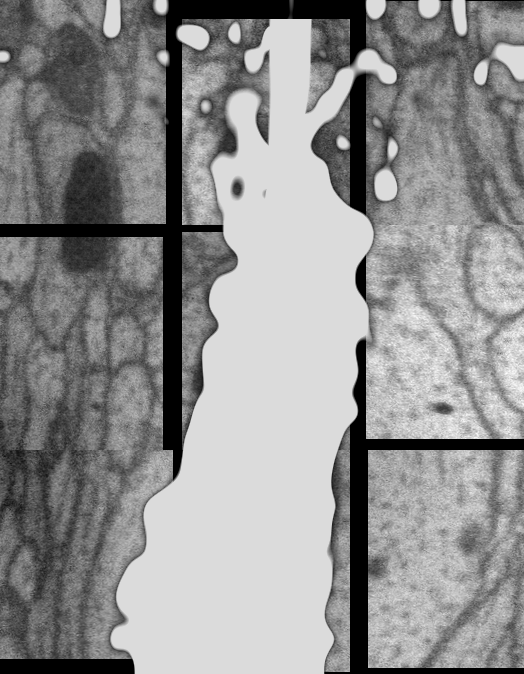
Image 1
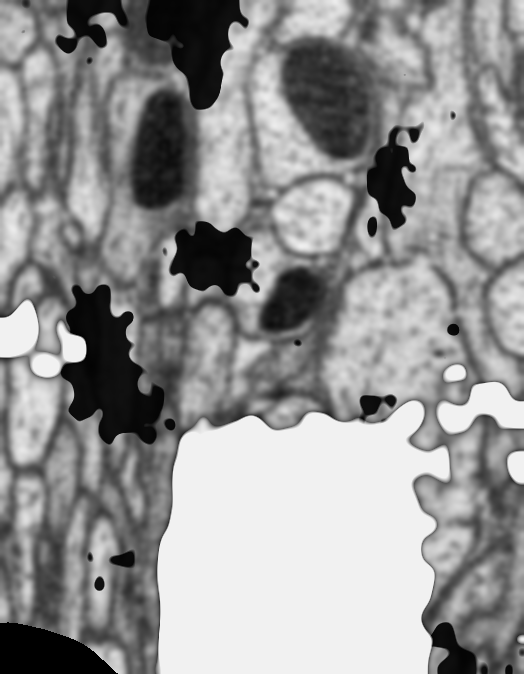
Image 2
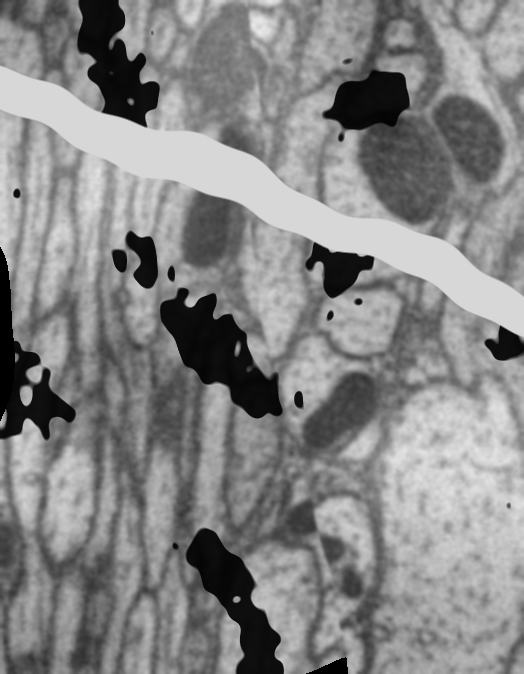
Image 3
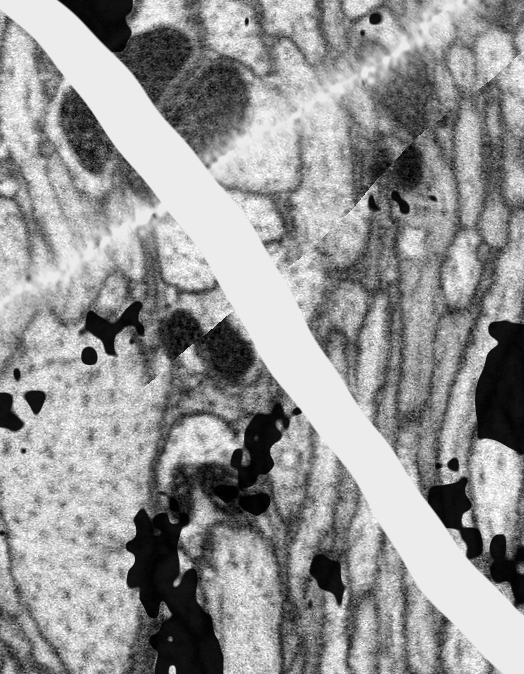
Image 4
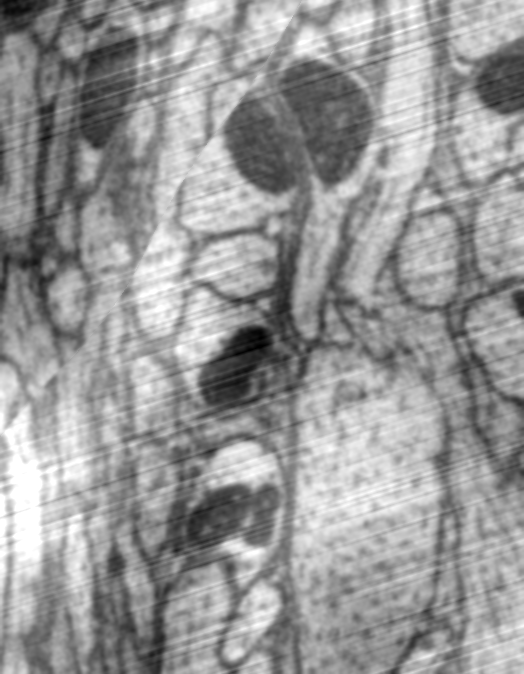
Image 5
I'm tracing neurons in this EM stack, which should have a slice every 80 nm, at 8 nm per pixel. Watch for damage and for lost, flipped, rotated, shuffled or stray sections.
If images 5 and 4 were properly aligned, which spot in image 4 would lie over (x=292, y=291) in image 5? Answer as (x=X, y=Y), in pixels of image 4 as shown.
(x=149, y=279)

